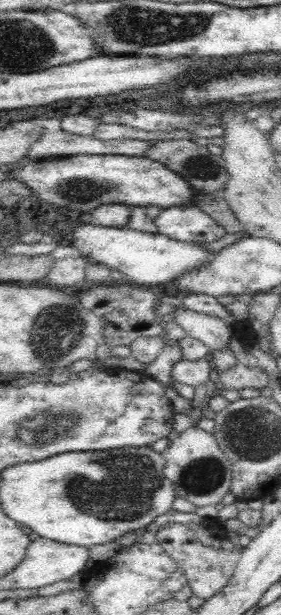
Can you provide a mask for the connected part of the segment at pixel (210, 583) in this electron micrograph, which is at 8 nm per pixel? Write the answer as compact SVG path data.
M170 522L156 531L156 539L164 551L182 569L187 584L192 588L193 594L202 599L210 599L216 595L229 581L236 570L242 553L242 546L235 546L234 550L226 551L222 548L214 549L204 545L196 538L195 533L181 523Z

